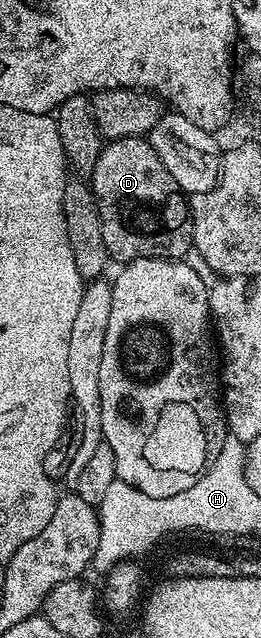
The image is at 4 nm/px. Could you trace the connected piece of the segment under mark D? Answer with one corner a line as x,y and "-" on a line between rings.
147,137
111,139
111,141
101,149
100,155
98,156
98,164
94,164
90,175
90,185
92,195
94,195
96,203
98,204
100,223
102,224
102,240
106,240
109,259
116,261
117,258
120,264
133,262
136,258
175,258
180,260
185,257
184,253
190,250
192,246
192,215
190,213
189,199
174,180
174,176
170,176
170,172
166,172
166,164
162,164
162,160
158,160
158,152
154,152
154,148
149,144

